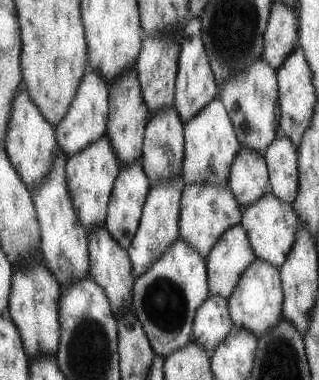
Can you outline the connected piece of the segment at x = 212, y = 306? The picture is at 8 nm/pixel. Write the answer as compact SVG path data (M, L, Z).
M208 295L194 313L191 341L209 354L224 340L232 327L226 300Z

